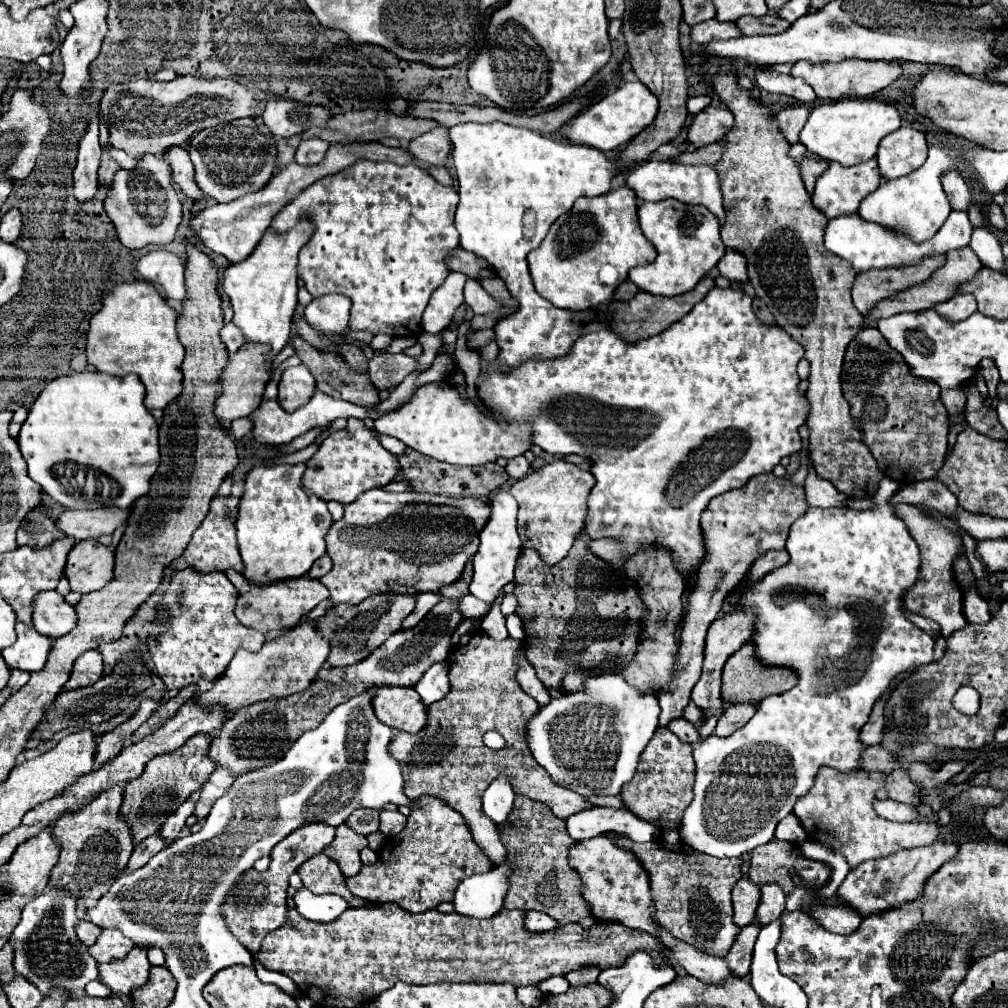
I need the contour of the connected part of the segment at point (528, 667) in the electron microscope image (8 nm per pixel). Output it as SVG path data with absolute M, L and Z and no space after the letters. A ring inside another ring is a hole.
M522 646L522 652L520 652L520 658L518 658L518 670L516 670L516 680L518 684L522 686L524 692L528 692L528 696L532 694L532 698L538 702L538 704L544 704L550 700L550 694L546 690L546 686L538 680L532 664L528 662L526 654L524 654L524 646Z

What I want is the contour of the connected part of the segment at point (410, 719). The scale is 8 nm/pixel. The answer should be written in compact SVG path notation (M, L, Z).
M376 688L372 706L378 720L396 730L416 734L428 724L428 706L414 692L414 688Z

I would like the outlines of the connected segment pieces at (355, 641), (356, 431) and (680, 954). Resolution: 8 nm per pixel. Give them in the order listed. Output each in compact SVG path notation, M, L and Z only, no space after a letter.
M370 596L360 604L336 604L324 620L316 622L316 630L330 642L330 654L326 664L332 668L352 666L370 656L386 638L402 630L402 620L412 612L414 596Z
M350 417L344 430L332 432L320 446L320 450L306 462L302 486L312 490L320 500L336 500L340 504L354 502L364 490L382 488L390 484L400 472L398 456L390 454L363 420Z
M662 928L660 932L660 940L662 944L672 952L672 958L694 978L704 980L704 982L712 982L712 984L720 984L724 982L728 976L732 976L728 964L724 958L714 958L708 956L704 952L700 952L698 948L694 948L688 942L678 940L672 932L668 932L666 928Z

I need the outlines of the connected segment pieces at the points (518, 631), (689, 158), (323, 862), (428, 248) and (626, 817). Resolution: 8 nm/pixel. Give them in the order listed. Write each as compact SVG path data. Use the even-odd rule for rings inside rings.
M516 613L506 617L506 627L511 638L523 641L525 636L523 622Z
M708 144L704 148L698 148L698 150L692 150L692 152L684 152L676 158L672 158L674 162L678 164L708 164L708 166L714 166L722 156L722 144Z
M326 854L314 856L312 860L304 862L298 870L302 876L304 888L308 888L314 894L340 894L346 900L350 900L350 906L364 906L368 902L352 896L344 884L344 874L340 872L338 864L330 860Z
M360 160L344 172L326 176L306 188L298 198L282 208L272 220L272 230L288 232L300 214L310 214L316 232L310 242L300 250L298 276L308 292L324 296L330 292L344 294L352 300L350 330L370 330L372 334L384 332L390 336L414 336L420 332L422 312L432 292L448 276L446 256L458 246L458 232L454 228L454 212L458 194L452 186L442 186L416 164L390 164Z
M610 806L586 808L582 812L572 814L566 820L566 824L568 834L574 840L586 840L608 832L616 832L636 842L650 842L660 838L660 830L656 830L654 824L636 818L626 808L610 808Z

